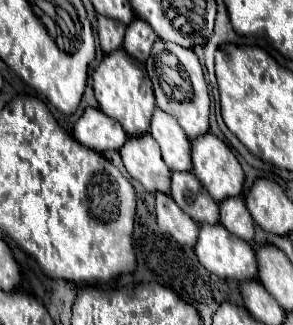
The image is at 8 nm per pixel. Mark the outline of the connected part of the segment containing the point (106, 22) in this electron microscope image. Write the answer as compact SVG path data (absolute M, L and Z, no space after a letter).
M97 16L97 34L99 34L99 44L103 52L109 54L121 48L123 36L125 36L125 24L107 16Z

